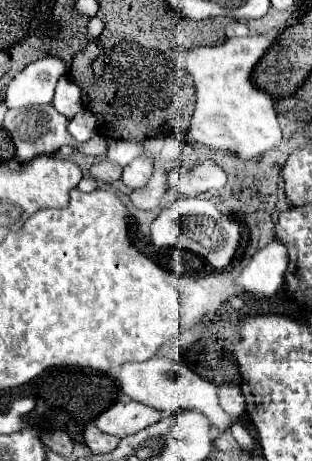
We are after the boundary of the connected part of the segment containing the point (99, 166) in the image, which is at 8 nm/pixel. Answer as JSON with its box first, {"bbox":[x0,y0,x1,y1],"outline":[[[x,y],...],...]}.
{"bbox":[89,161,121,183],"outline":[[[99,161],[89,167],[89,175],[101,183],[113,183],[121,177],[121,167],[113,165],[111,161]]]}

